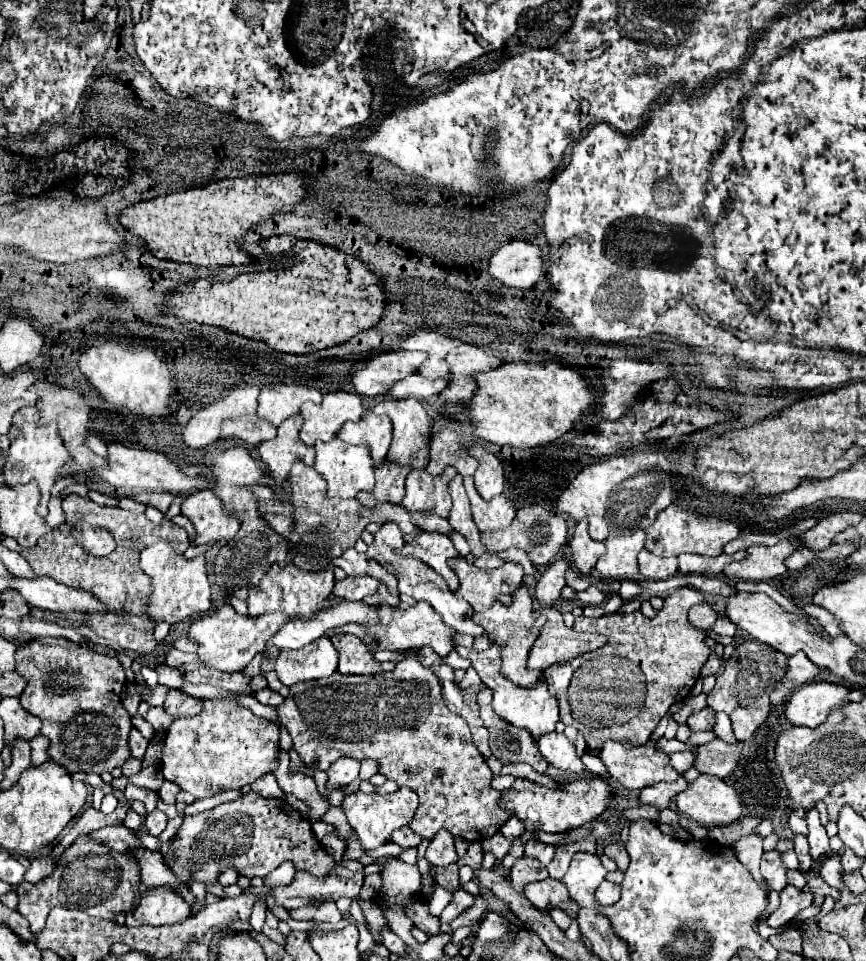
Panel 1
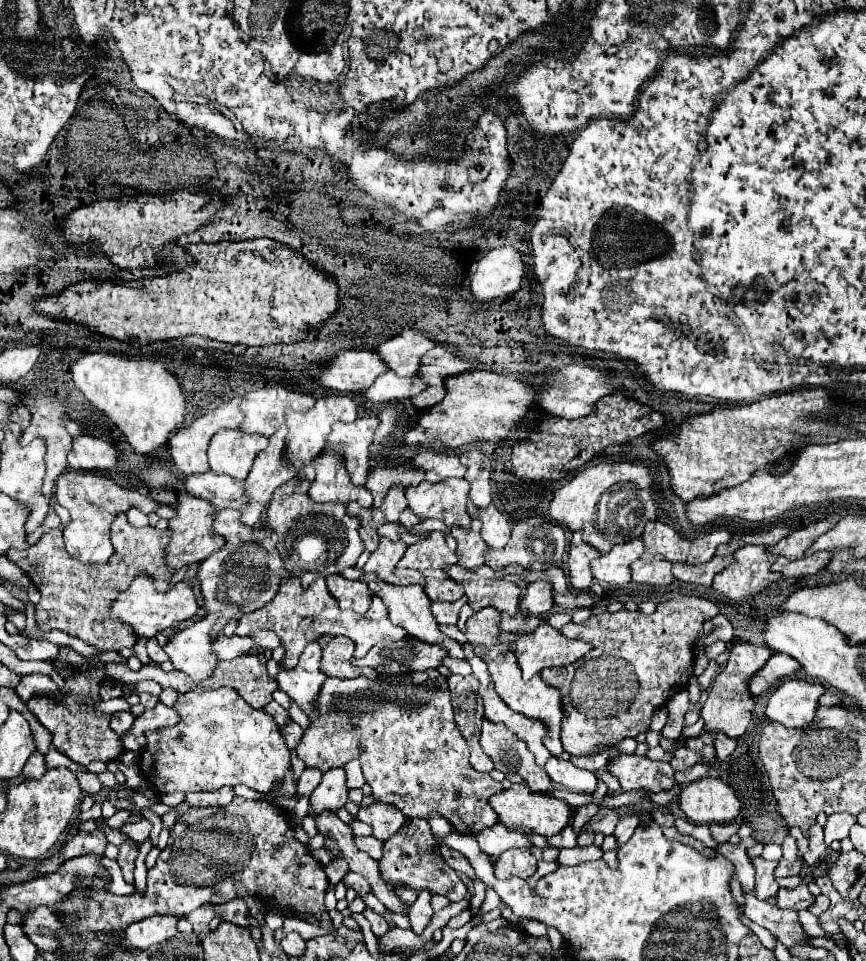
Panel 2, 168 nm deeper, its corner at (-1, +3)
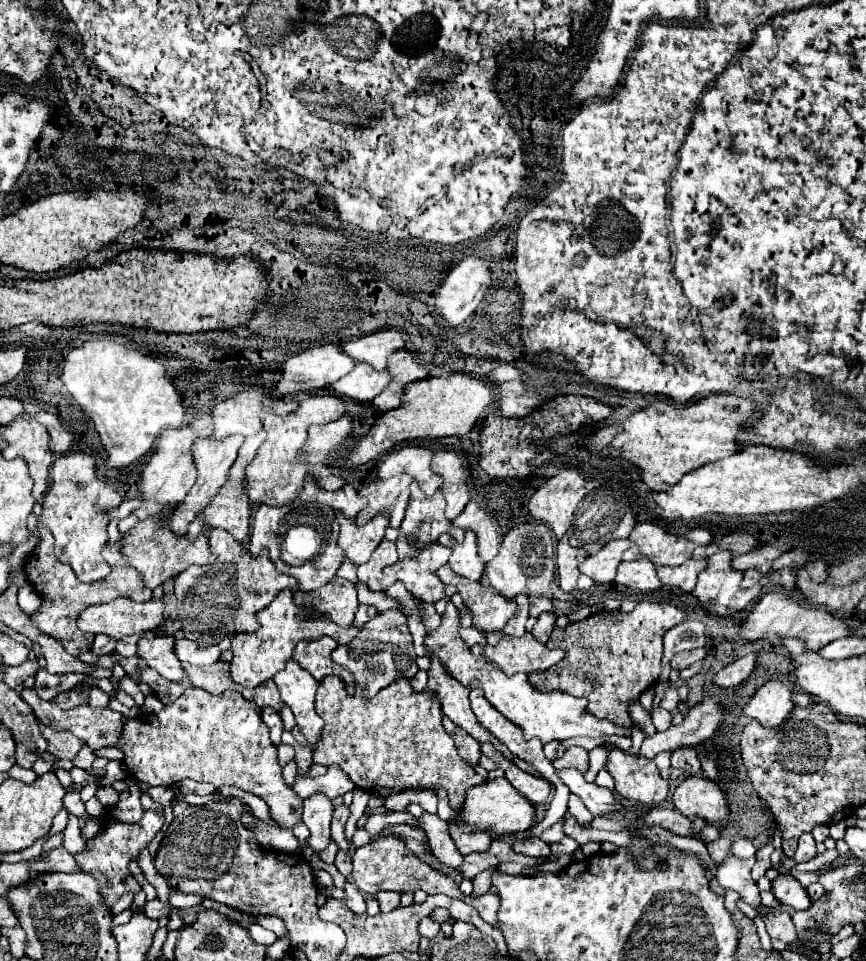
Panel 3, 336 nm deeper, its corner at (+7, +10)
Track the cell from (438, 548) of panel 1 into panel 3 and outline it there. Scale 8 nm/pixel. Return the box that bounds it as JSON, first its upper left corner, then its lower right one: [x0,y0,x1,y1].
[384,542,449,602]

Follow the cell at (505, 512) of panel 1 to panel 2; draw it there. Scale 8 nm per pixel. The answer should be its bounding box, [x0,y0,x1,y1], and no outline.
[469,501,511,549]

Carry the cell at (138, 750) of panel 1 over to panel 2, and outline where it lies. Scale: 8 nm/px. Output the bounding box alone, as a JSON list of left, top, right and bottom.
[111,711,133,735]

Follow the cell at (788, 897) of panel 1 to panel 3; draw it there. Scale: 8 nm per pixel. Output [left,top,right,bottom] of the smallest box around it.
[773,874,811,910]

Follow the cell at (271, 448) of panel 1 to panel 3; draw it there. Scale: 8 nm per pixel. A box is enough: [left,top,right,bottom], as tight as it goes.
[187,430,267,542]

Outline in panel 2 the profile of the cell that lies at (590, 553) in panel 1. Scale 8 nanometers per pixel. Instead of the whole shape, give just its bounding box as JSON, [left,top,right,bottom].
[567,533,601,591]

